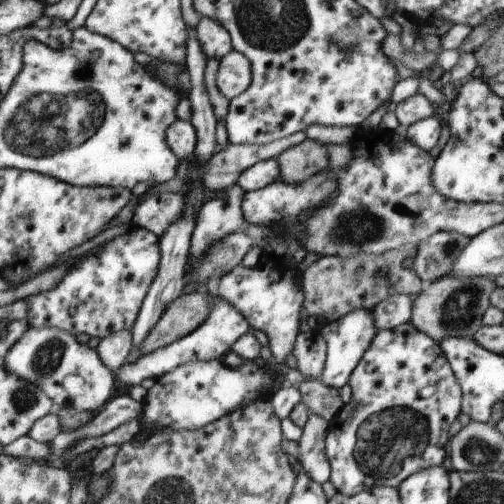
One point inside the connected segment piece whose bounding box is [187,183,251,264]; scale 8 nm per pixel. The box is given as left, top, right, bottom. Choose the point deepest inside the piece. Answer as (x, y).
(219, 217)

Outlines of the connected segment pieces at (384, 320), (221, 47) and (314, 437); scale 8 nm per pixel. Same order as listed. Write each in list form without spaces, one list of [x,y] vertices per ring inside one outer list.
[[[396,294],[381,300],[374,308],[374,326],[380,330],[392,330],[411,319],[414,304],[408,294]]]
[[[200,18],[195,34],[207,60],[220,60],[233,50],[232,35],[229,30],[214,19]]]
[[[309,413],[309,419],[303,427],[299,440],[299,460],[304,474],[308,474],[316,484],[330,480],[331,466],[325,451],[325,440],[329,421],[322,416]]]

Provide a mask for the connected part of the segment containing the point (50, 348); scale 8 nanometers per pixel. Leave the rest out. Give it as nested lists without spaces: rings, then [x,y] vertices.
[[[29,328],[25,337],[16,342],[5,357],[5,367],[20,380],[40,386],[56,408],[74,408],[100,412],[114,394],[112,371],[100,360],[97,350],[76,342],[70,332],[58,328]]]

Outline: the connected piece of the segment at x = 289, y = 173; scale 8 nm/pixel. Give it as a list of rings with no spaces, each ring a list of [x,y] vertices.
[[[304,139],[277,156],[280,179],[286,184],[300,184],[320,170],[329,169],[329,152],[326,144],[312,139]]]

